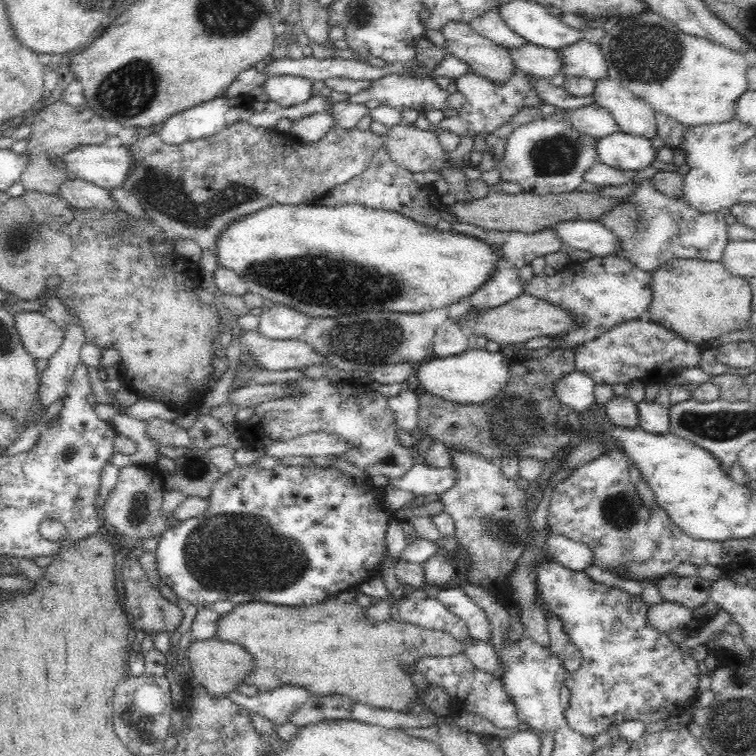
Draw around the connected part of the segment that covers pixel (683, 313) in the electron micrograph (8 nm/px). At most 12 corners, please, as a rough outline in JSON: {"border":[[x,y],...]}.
{"border":[[720,261],[651,273],[650,321],[692,344],[748,328],[752,291]]}

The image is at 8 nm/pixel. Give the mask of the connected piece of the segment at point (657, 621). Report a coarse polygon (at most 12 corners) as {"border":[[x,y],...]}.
{"border":[[672,602],[648,608],[646,623],[663,634],[684,629],[691,609]]}

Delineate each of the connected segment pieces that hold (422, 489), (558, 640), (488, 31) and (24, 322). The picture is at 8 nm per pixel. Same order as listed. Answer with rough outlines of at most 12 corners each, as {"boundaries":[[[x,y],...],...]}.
{"boundaries":[[[417,462],[388,485],[416,497],[441,495],[454,485],[454,469]],[[554,614],[547,616],[550,651],[572,673],[582,658]],[[486,10],[468,22],[470,28],[501,47],[520,48],[524,39]],[[39,311],[13,319],[31,357],[48,359],[64,329]]]}

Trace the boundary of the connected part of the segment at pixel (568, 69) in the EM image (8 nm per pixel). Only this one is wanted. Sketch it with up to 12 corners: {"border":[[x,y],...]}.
{"border":[[585,38],[556,49],[565,76],[600,80],[606,59]]}

